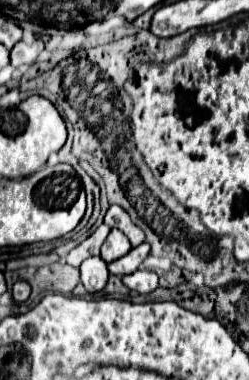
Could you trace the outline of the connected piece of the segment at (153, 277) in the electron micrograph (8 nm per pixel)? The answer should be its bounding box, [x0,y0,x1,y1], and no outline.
[123,270,157,294]

